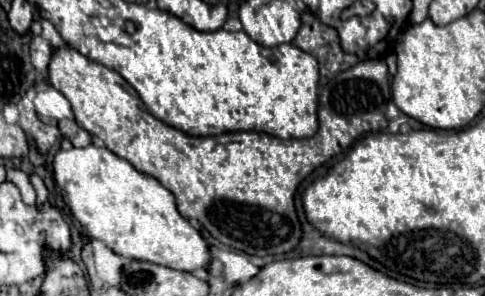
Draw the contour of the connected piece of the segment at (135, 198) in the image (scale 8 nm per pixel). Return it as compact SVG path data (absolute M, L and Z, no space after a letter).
M94 144L58 150L52 166L54 180L72 216L82 224L88 236L102 240L112 252L184 272L208 268L210 252L206 240L178 214L172 192L156 178L138 172L128 160Z

